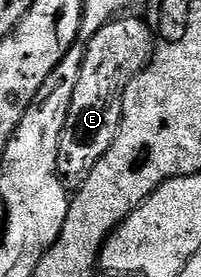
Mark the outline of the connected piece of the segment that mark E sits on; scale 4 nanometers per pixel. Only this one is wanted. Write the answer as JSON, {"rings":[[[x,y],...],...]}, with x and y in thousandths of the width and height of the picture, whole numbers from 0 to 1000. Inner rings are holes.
{"rings":[[[597,58],[537,79],[473,134],[433,148],[418,181],[418,227],[368,318],[348,419],[328,419],[289,563],[299,639],[358,693],[393,690],[428,664],[448,621],[468,621],[468,592],[488,592],[488,578],[547,549],[597,484],[617,339],[766,191],[761,97],[751,108],[706,69],[637,61],[657,58]]]}

